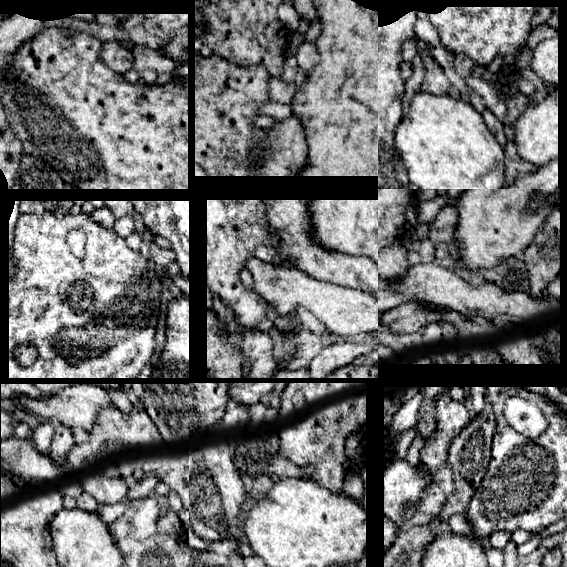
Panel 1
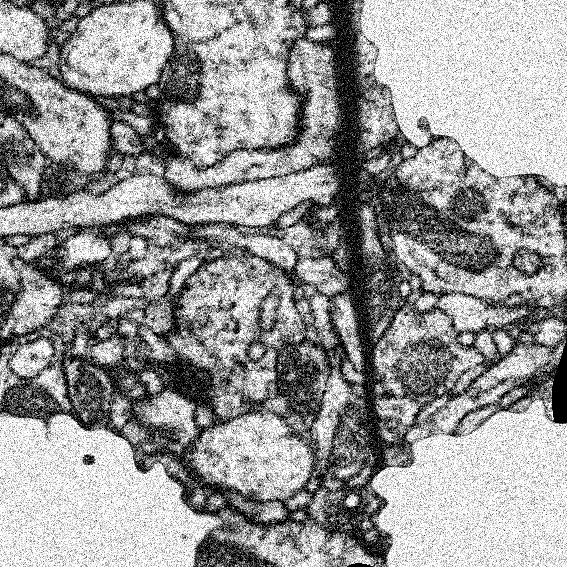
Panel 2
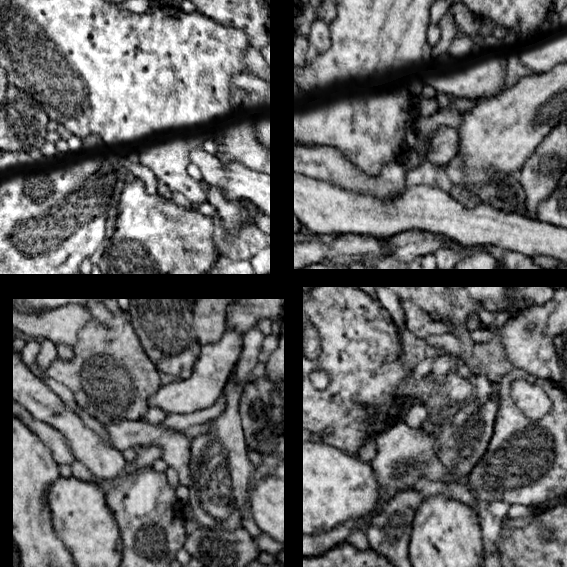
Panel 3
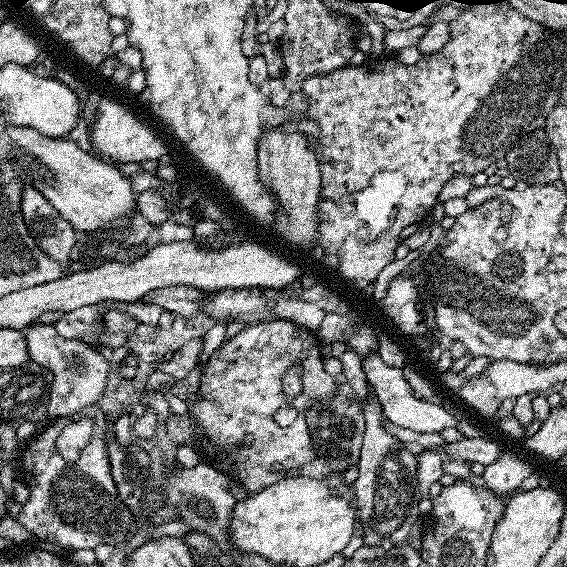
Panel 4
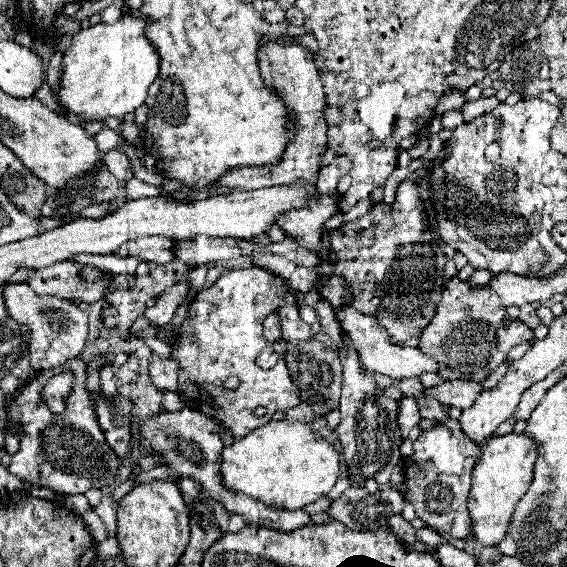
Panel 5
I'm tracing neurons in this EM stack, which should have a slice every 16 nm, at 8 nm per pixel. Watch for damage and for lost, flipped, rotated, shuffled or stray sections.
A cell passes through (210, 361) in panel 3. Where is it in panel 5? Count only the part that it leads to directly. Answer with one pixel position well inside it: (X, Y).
(379, 357)

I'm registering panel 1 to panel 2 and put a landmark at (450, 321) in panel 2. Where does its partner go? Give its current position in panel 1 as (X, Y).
(94, 416)

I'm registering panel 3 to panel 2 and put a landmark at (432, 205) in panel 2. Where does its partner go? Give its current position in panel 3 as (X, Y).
(70, 189)

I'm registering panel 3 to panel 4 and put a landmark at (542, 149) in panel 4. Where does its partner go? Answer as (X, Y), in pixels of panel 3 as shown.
(11, 111)

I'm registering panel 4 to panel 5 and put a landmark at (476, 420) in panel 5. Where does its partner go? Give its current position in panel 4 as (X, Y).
(500, 475)

